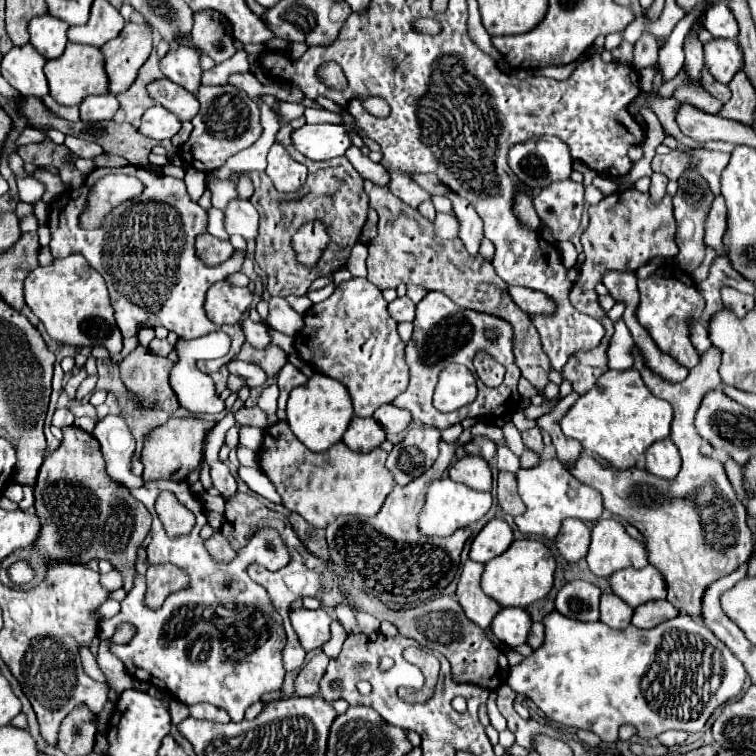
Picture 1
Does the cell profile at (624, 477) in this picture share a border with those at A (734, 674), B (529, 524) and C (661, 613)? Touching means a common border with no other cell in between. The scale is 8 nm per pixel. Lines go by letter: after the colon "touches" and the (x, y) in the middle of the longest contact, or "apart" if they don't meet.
A: touches (690, 615)
B: touches (588, 486)
C: touches (673, 605)

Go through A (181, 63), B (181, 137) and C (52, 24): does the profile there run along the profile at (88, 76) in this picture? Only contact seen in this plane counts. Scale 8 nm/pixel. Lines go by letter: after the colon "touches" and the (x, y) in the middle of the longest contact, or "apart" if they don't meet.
A: apart
B: apart
C: touches (61, 54)

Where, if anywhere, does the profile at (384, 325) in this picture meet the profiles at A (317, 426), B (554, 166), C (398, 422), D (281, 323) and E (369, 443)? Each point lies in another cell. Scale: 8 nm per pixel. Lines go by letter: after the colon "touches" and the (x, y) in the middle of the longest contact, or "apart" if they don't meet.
A: touches (342, 384)
B: apart
C: touches (380, 406)
D: touches (301, 325)
E: touches (363, 416)

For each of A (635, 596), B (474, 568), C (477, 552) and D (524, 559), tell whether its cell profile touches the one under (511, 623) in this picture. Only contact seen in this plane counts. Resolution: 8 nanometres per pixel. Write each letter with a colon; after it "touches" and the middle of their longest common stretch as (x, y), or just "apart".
A: apart
B: touches (494, 616)
C: apart
D: touches (514, 607)

